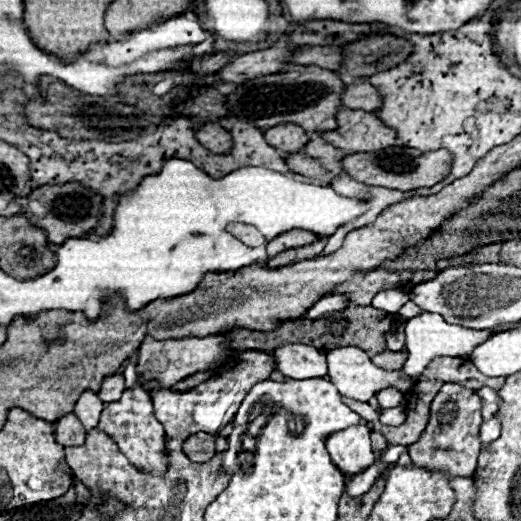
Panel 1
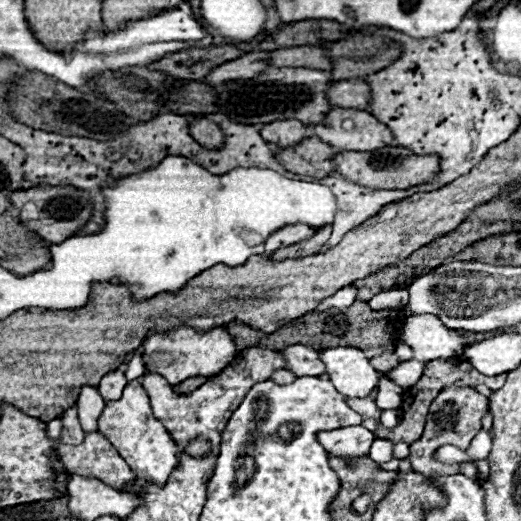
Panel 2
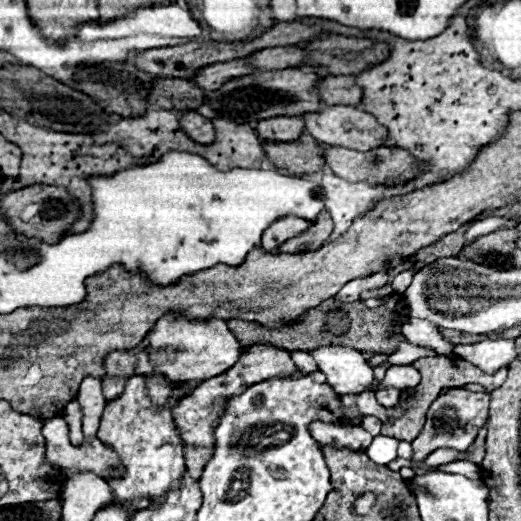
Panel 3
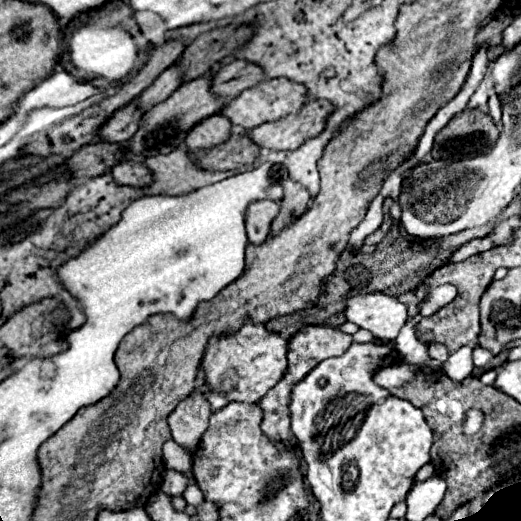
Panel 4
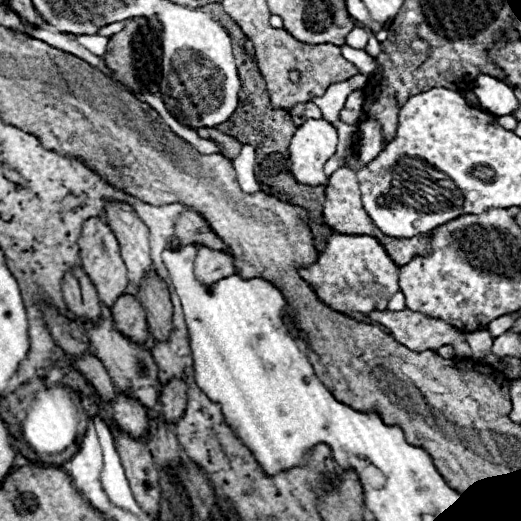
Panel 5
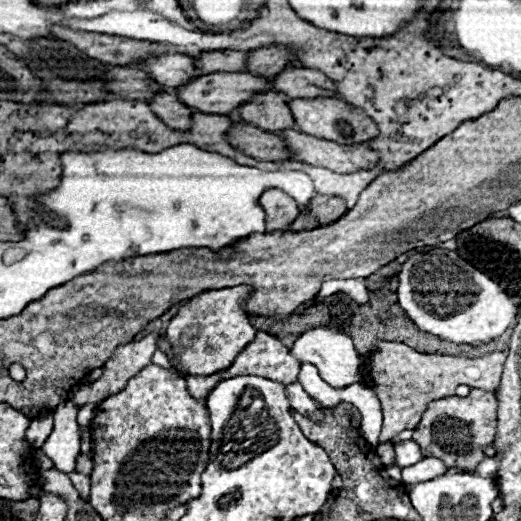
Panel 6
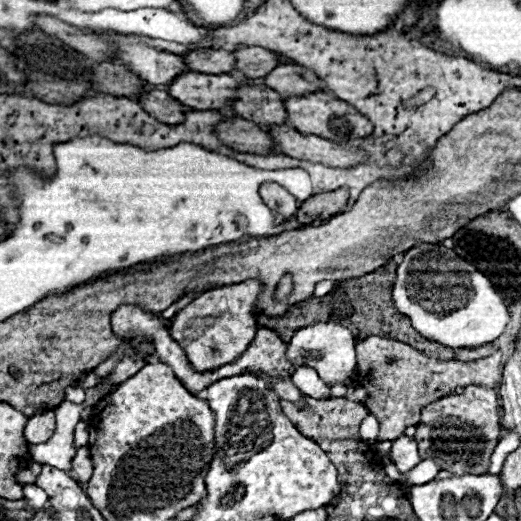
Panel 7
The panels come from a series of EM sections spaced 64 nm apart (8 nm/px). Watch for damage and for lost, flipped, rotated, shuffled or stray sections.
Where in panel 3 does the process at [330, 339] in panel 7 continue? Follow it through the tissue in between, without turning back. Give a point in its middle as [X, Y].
[347, 371]

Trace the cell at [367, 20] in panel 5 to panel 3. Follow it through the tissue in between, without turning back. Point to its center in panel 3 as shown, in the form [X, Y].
[464, 468]

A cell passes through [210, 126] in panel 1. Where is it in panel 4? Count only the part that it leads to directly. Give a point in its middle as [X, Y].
[126, 172]

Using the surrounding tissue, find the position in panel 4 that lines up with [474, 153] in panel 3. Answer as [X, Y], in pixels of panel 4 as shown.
[396, 63]

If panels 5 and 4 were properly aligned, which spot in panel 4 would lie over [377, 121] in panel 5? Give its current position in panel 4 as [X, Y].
[401, 377]

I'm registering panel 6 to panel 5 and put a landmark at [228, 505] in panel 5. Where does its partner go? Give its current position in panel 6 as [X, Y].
[62, 114]

